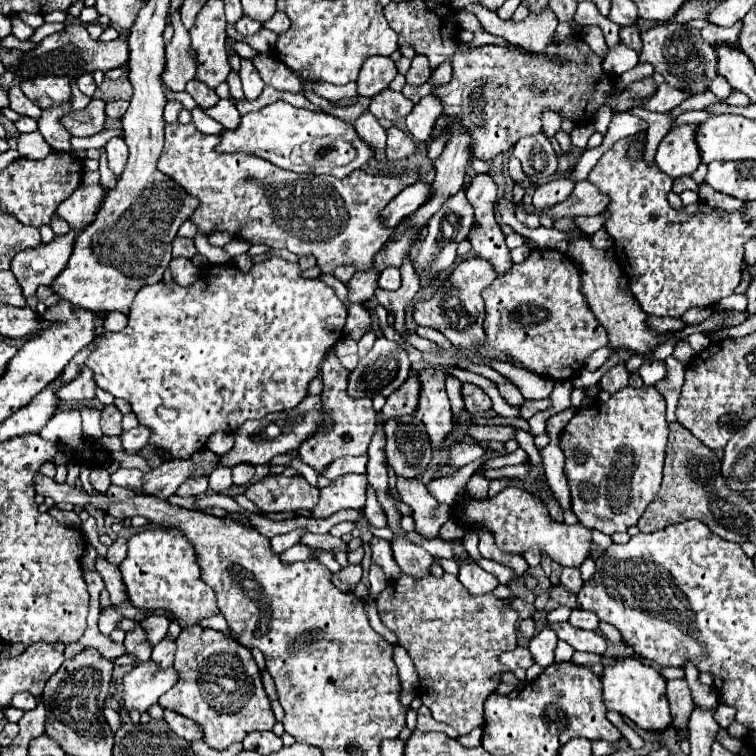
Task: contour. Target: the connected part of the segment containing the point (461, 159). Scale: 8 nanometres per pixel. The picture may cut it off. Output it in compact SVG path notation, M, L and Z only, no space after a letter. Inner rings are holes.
M467 132L457 134L451 138L451 144L443 150L443 154L435 162L437 176L433 180L433 196L423 208L419 208L415 214L409 216L409 224L413 228L419 228L421 224L429 222L429 218L435 214L435 210L441 208L441 204L453 196L457 190L461 190L465 172L467 172L469 156L467 156Z

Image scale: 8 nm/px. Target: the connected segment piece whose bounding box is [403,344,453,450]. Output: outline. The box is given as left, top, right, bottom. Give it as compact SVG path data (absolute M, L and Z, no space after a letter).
M403 344L411 356L413 368L419 368L423 372L423 396L419 396L419 408L417 408L417 418L425 424L427 434L431 438L431 446L435 450L441 450L443 440L447 434L453 430L453 414L449 406L449 398L445 392L445 382L443 376L435 378L427 368L423 370L423 362L419 360L421 352L409 344Z

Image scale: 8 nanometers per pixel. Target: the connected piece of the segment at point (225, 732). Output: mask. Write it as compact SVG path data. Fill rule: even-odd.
M201 626L183 628L177 638L177 660L173 666L179 672L179 680L171 692L159 698L159 704L199 722L205 732L203 740L211 748L223 750L231 742L243 742L249 732L273 728L275 716L263 690L259 668L249 648L231 636Z

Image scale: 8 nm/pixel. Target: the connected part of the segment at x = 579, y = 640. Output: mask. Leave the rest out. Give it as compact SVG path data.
M559 622L559 624L553 624L549 628L553 628L557 632L559 640L567 642L577 652L591 652L591 654L601 654L603 656L605 650L607 650L607 644L609 644L601 634L571 628L571 624L567 624L567 622Z

